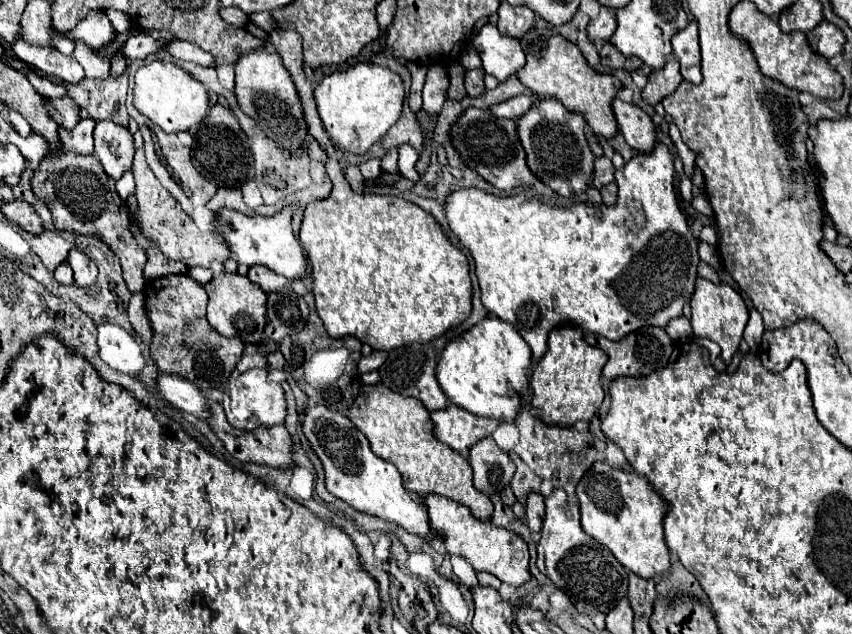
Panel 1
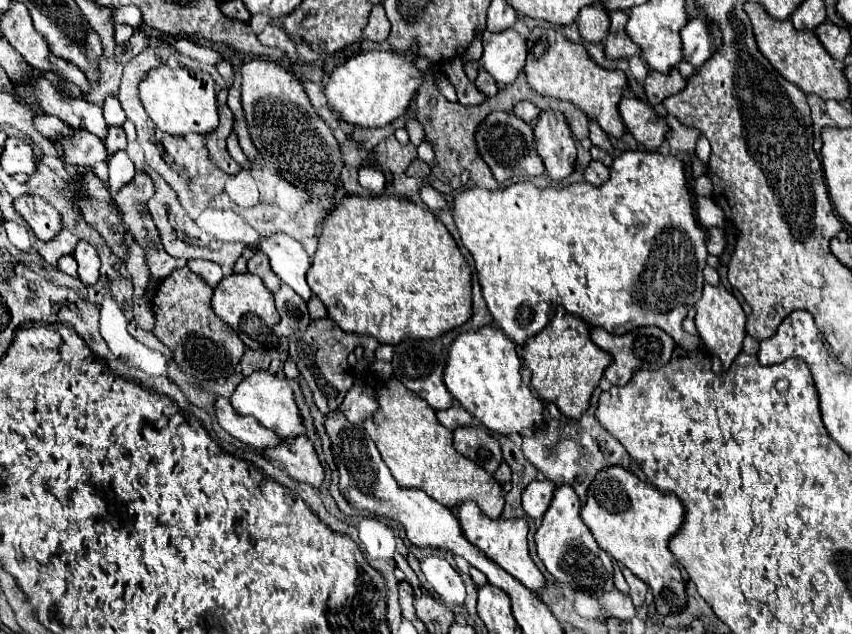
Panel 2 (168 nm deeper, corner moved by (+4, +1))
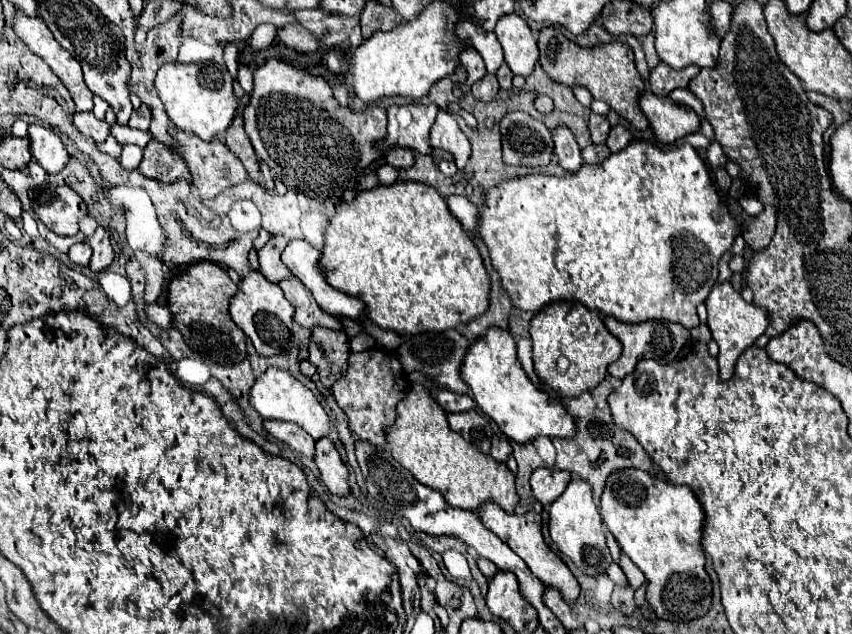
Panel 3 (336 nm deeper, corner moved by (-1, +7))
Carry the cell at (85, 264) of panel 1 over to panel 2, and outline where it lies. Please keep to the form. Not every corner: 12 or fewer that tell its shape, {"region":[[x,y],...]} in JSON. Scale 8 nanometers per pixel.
{"region":[[79,241],[73,257],[79,279],[95,285],[99,255],[87,241]]}

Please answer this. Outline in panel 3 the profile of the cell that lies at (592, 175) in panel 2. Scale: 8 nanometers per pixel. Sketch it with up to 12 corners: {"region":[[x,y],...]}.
{"region":[[606,145],[582,149],[584,163],[602,163],[610,155]]}

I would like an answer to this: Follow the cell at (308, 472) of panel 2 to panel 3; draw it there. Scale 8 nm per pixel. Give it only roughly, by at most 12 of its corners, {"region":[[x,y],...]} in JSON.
{"region":[[330,437],[316,443],[316,465],[332,495],[348,495],[348,467]]}

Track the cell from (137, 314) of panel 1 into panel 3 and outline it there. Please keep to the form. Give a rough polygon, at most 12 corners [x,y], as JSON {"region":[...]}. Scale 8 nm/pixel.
{"region":[[158,303],[146,305],[150,321],[172,327],[172,311]]}

